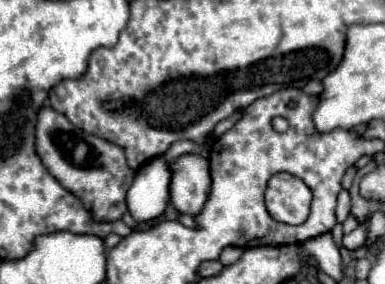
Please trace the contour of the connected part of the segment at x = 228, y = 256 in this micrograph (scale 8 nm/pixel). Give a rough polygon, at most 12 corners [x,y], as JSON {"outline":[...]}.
{"outline":[[225,247],[219,261],[231,265],[241,257],[241,247]]}

